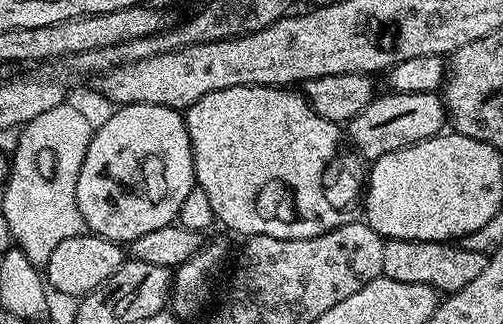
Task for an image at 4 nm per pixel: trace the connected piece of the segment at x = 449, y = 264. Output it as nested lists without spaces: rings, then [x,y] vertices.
[[[388,239],[382,245],[382,275],[392,281],[404,281],[408,285],[428,285],[439,293],[449,293],[464,289],[464,285],[476,281],[484,269],[487,256],[469,252],[460,245],[449,242],[429,243],[428,241],[408,241]]]

